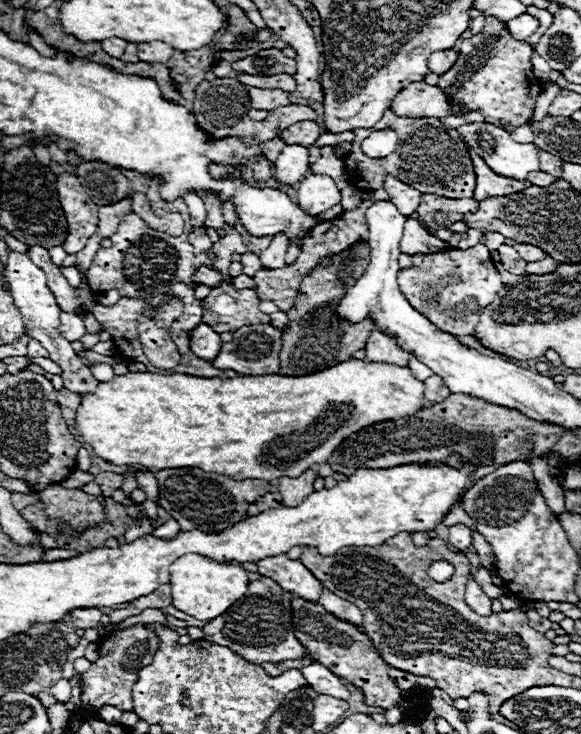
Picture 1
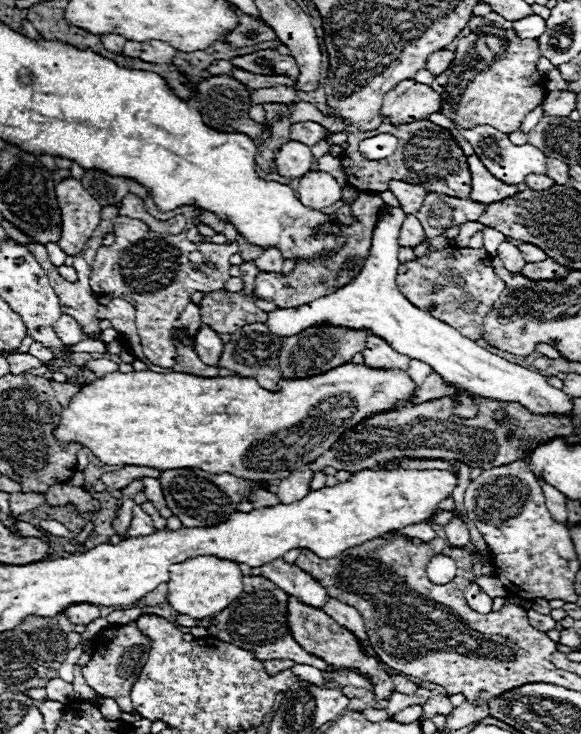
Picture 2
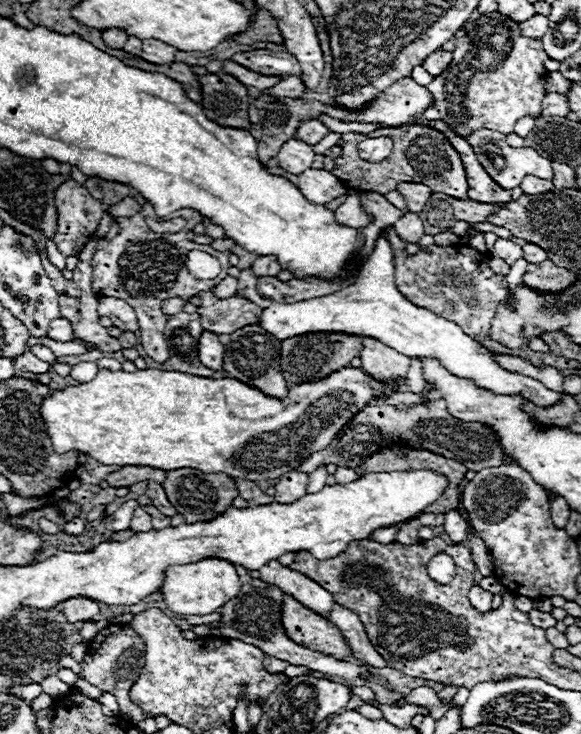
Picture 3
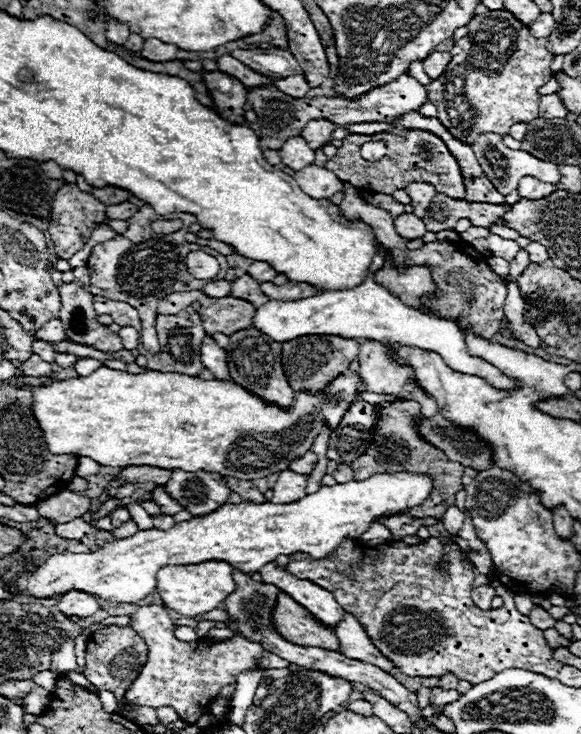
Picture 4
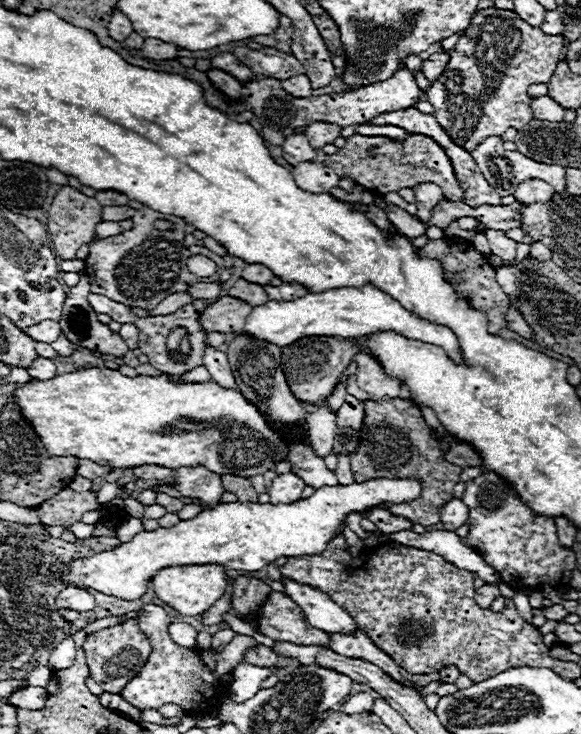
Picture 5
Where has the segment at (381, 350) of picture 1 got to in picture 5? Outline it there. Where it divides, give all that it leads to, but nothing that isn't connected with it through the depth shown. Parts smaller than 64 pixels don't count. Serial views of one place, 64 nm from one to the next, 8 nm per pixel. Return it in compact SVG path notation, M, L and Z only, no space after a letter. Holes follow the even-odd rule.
M358 352L354 356L354 362L358 364L358 370L356 370L356 380L358 386L370 394L370 396L378 396L378 398L370 398L370 400L382 400L384 396L400 396L400 382L394 380L394 378L388 378L384 376L382 372L382 366L366 352Z

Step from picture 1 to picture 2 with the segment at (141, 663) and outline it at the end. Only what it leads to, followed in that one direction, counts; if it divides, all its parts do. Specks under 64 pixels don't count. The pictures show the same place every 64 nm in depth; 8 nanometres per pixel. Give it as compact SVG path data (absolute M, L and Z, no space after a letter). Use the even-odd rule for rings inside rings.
M136 624L108 626L92 640L92 658L82 668L82 674L86 682L98 692L98 696L114 698L124 712L136 714L130 702L130 690L132 690L132 684L138 680L142 666L148 660L148 652L150 652L150 640L144 634L140 634Z

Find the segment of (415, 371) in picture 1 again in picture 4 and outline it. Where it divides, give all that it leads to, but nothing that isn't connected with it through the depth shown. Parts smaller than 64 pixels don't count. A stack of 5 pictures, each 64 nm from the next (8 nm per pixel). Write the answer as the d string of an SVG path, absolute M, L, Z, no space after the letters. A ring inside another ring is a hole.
M410 380L410 392L413 399L420 403L421 413L426 418L431 418L437 412L437 404L432 397L428 396L423 390L420 390L414 380Z

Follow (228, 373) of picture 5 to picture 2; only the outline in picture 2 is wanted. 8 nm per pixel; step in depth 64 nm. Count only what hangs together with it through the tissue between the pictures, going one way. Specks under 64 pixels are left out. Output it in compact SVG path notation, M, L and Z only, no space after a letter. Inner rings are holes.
M200 328L198 336L194 338L194 350L198 352L200 360L206 360L210 366L218 366L222 356L224 342L220 340L220 334L210 328Z

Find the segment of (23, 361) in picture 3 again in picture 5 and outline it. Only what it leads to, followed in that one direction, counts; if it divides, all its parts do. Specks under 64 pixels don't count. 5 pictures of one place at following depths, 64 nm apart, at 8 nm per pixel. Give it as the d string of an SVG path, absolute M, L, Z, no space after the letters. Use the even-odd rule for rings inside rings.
M36 358L34 360L34 366L28 370L28 374L32 378L40 378L40 380L48 380L52 376L56 376L56 364L52 360L46 360L46 358Z

